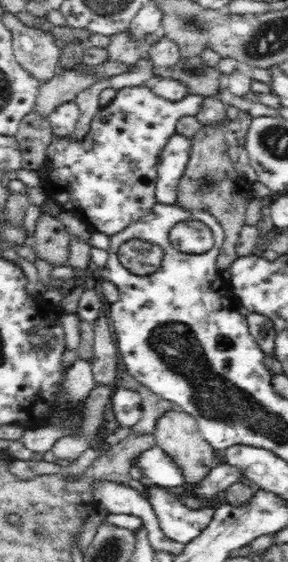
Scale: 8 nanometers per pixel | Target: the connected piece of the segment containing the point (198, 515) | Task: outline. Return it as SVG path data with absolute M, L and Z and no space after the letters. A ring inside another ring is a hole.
M151 482L145 490L163 533L177 543L187 545L201 535L216 511L214 507L189 509L173 494L172 489L161 487L155 482Z

